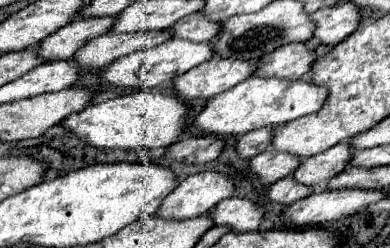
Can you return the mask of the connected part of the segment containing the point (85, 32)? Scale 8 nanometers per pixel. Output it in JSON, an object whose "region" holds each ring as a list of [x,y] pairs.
{"region":[[[116,16],[76,18],[72,24],[60,28],[52,36],[44,38],[40,42],[38,52],[46,62],[72,58],[86,42],[90,42],[92,38],[98,38],[102,34],[108,34],[114,24],[116,24]]]}

